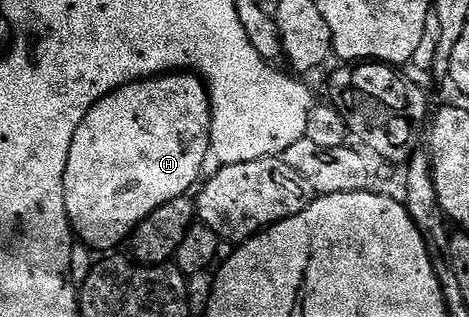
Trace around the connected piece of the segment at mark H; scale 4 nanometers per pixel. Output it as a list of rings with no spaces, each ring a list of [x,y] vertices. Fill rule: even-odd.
[[[172,72],[169,74],[161,74],[154,78],[144,78],[141,82],[131,82],[128,86],[122,86],[121,88],[117,88],[112,94],[109,96],[105,96],[102,100],[97,103],[90,110],[90,112],[85,116],[85,120],[81,120],[81,128],[77,128],[77,136],[73,136],[73,144],[69,148],[69,160],[65,164],[65,180],[63,181],[63,187],[65,188],[65,208],[67,209],[67,219],[71,221],[71,228],[74,234],[74,237],[78,239],[82,245],[90,248],[92,251],[98,252],[98,250],[103,250],[99,252],[111,252],[114,246],[119,246],[128,241],[131,235],[134,234],[140,224],[146,218],[148,218],[153,211],[157,208],[161,208],[161,204],[169,204],[169,200],[177,200],[178,198],[184,197],[188,192],[194,191],[196,189],[197,183],[200,181],[199,173],[203,170],[203,165],[206,164],[207,158],[209,162],[209,155],[211,154],[211,97],[207,95],[207,84],[203,81],[202,78],[199,77],[198,74],[194,72]]]

